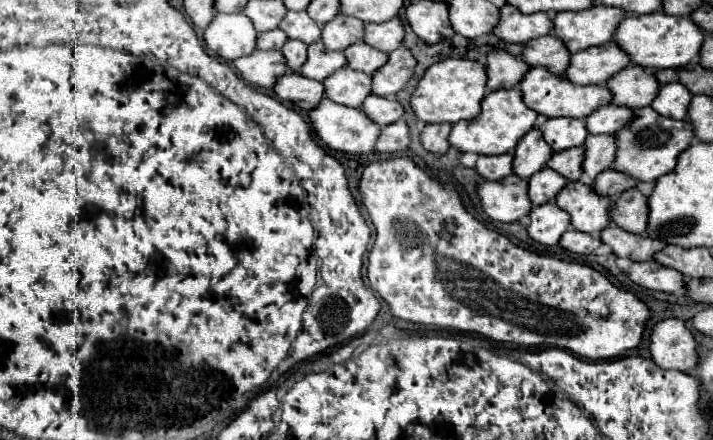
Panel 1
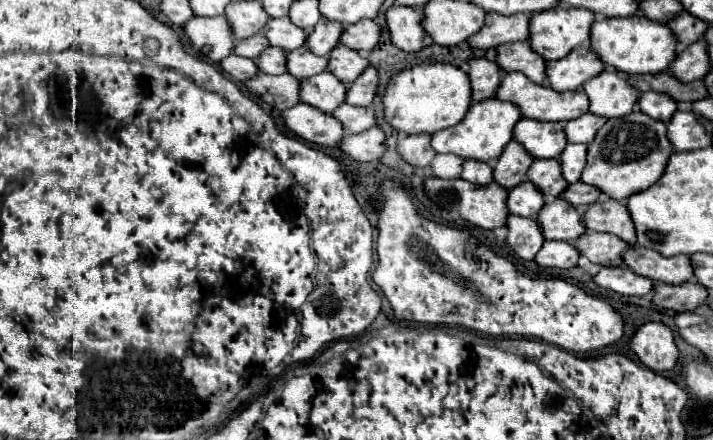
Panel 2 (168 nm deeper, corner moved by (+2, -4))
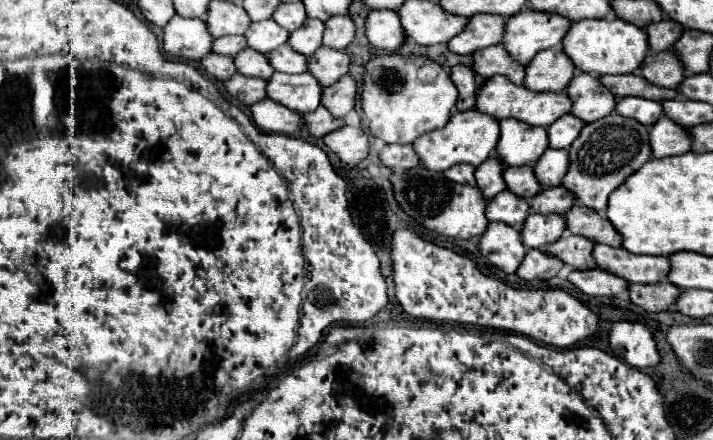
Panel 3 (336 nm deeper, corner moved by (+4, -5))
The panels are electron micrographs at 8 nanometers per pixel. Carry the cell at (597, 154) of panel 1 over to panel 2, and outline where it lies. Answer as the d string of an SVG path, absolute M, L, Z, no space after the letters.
M568 144L564 148L564 152L560 154L562 174L570 184L580 180L580 174L584 170L584 162L586 162L586 152L588 152L586 144Z

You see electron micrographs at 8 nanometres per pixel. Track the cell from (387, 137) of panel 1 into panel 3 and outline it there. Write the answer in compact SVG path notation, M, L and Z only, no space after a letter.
M344 125L324 135L322 141L344 163L360 163L368 155L368 137L360 127Z

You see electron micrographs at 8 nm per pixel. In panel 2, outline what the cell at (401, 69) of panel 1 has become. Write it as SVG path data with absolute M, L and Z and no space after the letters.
M368 66L360 78L356 78L346 94L346 102L352 106L370 106L378 88L378 68Z

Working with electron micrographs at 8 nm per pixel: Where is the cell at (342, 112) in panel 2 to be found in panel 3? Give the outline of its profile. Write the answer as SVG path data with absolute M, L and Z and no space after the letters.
M318 107L316 111L310 111L310 113L300 113L302 115L302 121L304 121L304 131L306 135L310 137L324 137L326 133L338 129L344 125L342 119L336 119L334 115L330 115L330 111L326 111L326 107Z

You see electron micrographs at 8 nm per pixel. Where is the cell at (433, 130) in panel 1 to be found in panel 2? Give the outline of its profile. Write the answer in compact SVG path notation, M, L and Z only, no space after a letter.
M410 134L406 140L398 140L398 152L402 154L402 158L406 162L410 162L412 166L428 166L436 152L432 150L432 144L430 144L430 134Z

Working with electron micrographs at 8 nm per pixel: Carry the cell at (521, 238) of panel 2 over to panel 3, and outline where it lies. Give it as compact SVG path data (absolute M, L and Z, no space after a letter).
M488 223L478 239L480 255L504 273L514 273L526 255L520 233L506 223Z

